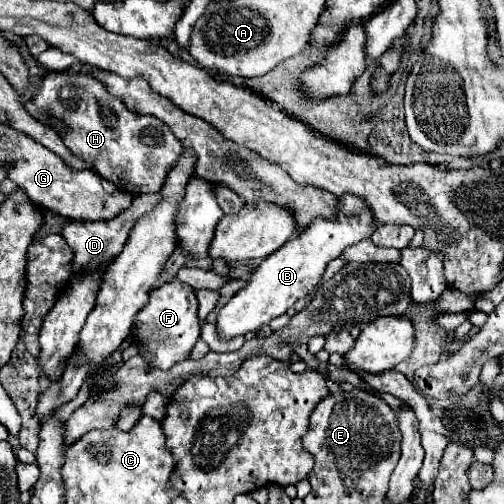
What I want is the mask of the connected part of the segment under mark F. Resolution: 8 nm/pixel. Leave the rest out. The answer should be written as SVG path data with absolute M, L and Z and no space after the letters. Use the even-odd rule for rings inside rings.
M170 281L158 289L152 289L148 305L144 305L134 317L134 327L138 323L140 327L152 333L152 341L138 341L140 355L150 365L164 371L180 361L190 359L190 351L200 339L200 319L196 311L198 311L198 301L188 285L182 285L180 281Z

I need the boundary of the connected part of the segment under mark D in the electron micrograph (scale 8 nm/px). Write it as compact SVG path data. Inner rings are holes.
M150 193L150 195L136 195L130 209L126 209L124 213L120 213L118 217L110 219L110 221L92 221L92 223L68 223L64 225L64 231L62 231L62 237L66 239L66 243L70 245L70 249L74 251L74 275L72 275L72 281L82 273L82 271L88 271L88 269L94 269L94 267L100 267L104 269L116 255L122 253L124 249L124 243L134 227L134 223L138 221L138 217L142 217L144 213L152 211L156 207L156 203L162 201L162 193Z

